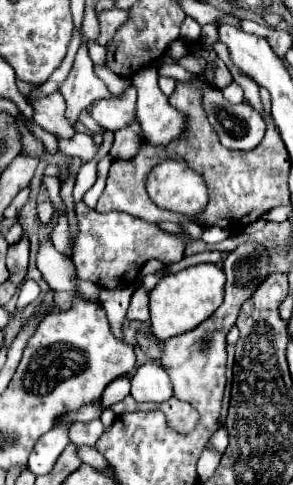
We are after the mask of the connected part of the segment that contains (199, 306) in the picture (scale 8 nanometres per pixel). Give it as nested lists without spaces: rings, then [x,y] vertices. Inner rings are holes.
[[[213,263],[187,267],[179,273],[167,275],[151,291],[151,331],[159,339],[169,339],[195,329],[201,321],[209,319],[223,301],[225,273]]]

